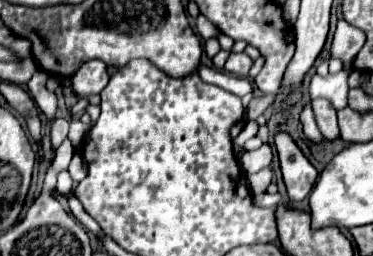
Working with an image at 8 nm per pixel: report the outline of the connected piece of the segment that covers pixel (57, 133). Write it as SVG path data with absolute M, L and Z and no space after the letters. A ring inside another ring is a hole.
M56 118L54 124L52 124L52 130L50 130L50 142L52 142L52 150L56 152L58 146L64 142L64 138L68 136L68 120L64 118Z

